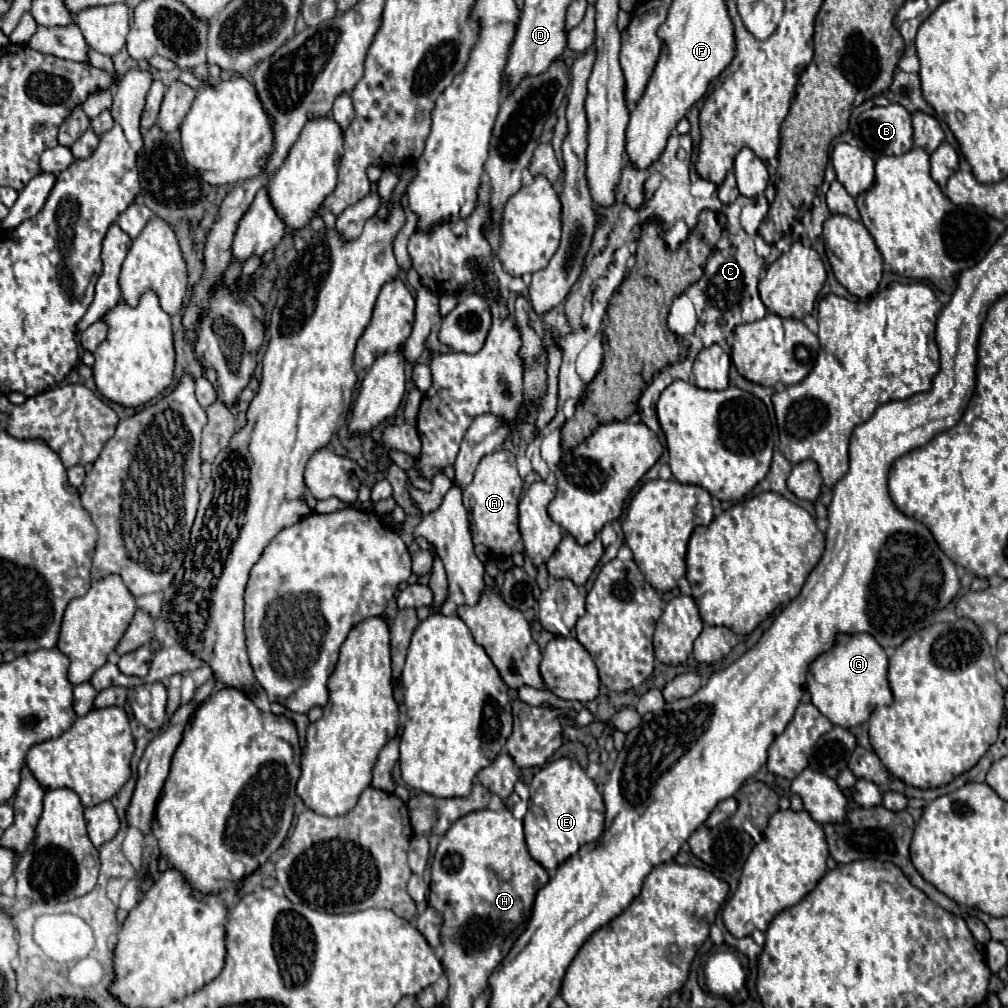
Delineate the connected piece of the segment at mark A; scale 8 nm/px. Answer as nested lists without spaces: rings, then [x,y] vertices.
[[[495,451],[485,455],[473,475],[473,481],[463,489],[463,503],[467,511],[471,511],[471,525],[473,525],[473,541],[483,543],[495,555],[511,555],[513,547],[519,541],[519,527],[517,527],[517,505],[521,499],[523,481],[517,473],[515,455],[511,451]]]

